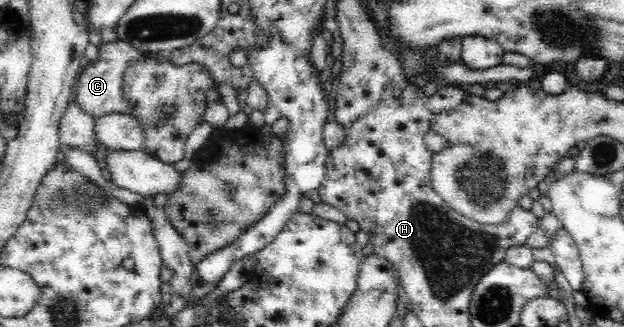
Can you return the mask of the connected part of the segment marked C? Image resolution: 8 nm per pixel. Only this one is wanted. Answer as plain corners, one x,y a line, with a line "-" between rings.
118,39
113,40
113,42
101,42
96,47
98,48
97,56
92,61
84,62
76,77
76,90
73,102
95,119
103,114
129,115
131,104
123,99
122,72
131,61
137,57
145,56
145,53

